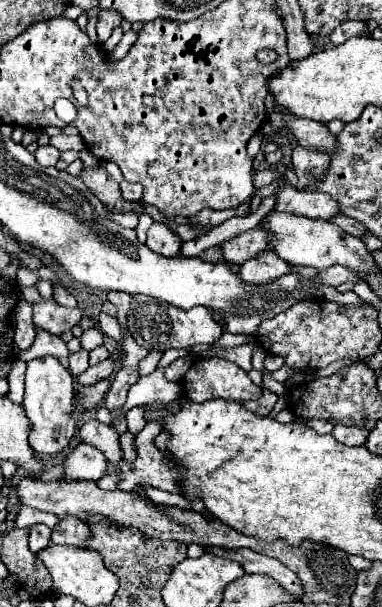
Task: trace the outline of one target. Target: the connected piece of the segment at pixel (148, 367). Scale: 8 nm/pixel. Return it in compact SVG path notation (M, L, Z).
M154 349L149 352L148 356L145 357L138 364L138 373L140 376L146 376L155 371L157 364L159 363L161 357L163 355L163 351L159 349Z

